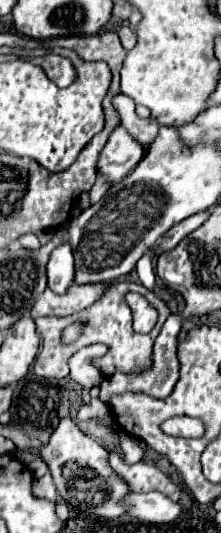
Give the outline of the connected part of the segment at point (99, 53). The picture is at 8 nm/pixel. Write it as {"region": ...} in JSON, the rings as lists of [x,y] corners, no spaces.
{"region":[[[104,31],[98,35],[80,35],[72,37],[72,49],[86,61],[106,61],[112,71],[112,87],[108,95],[120,95],[120,69],[126,57],[124,47],[114,31]]]}

